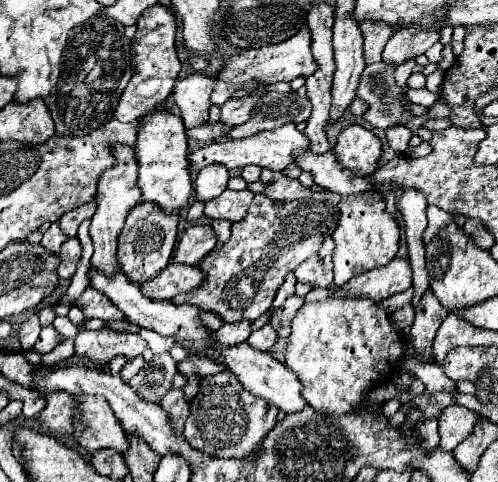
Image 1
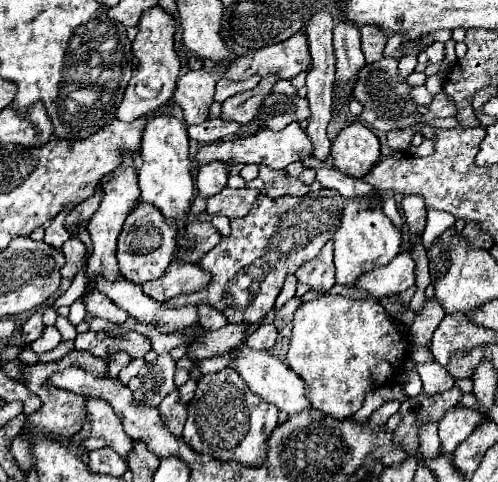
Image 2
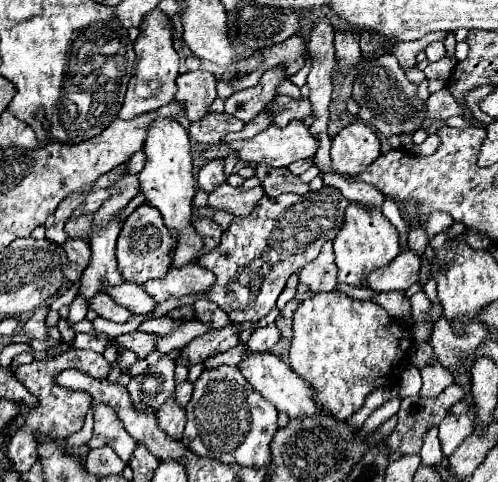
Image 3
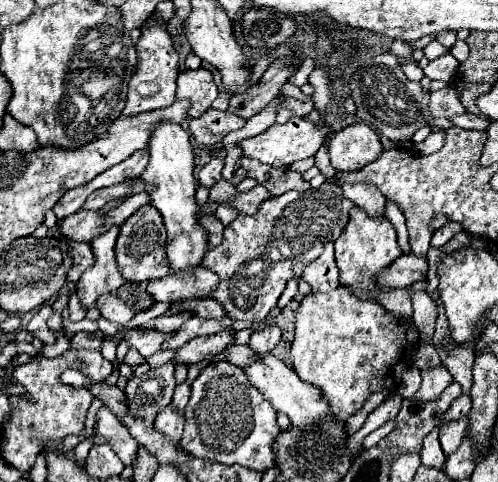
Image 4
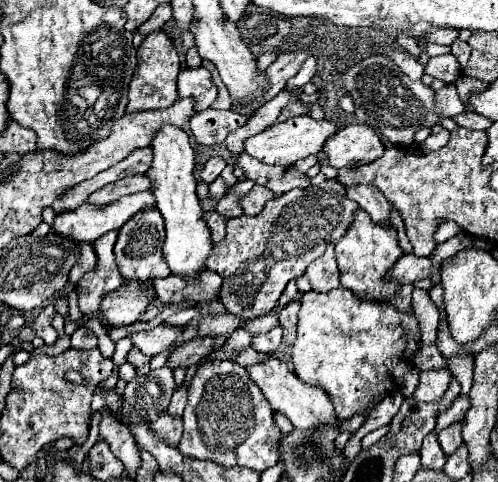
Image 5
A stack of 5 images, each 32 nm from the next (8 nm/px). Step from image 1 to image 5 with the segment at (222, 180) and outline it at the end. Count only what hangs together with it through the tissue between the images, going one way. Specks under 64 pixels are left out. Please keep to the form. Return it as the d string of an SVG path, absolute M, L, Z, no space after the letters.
M220 156L210 158L210 160L204 164L202 172L200 172L200 180L202 180L204 184L212 184L212 182L220 176L220 172L224 170L224 166L226 166L226 160L224 160L224 158L220 158Z

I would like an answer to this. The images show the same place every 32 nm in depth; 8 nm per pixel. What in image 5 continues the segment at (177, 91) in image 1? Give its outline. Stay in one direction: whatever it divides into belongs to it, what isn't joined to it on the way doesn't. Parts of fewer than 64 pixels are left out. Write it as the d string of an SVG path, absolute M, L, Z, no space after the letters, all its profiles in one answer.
M182 68L178 74L178 98L194 98L194 114L210 108L218 90L206 68Z

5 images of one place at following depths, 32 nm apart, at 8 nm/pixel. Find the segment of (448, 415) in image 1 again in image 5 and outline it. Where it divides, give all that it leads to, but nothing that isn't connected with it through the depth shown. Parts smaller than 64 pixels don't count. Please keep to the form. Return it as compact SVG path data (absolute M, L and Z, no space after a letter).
M460 420L460 422L454 422L448 428L440 430L438 440L440 440L440 446L442 446L442 450L444 450L446 456L450 456L452 452L456 452L456 448L462 444L462 426L464 426L464 422Z

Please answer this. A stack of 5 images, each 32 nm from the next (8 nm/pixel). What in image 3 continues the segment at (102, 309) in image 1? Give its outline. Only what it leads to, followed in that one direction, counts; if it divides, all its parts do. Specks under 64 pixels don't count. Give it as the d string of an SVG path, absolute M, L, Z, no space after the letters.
M98 292L90 302L88 308L92 308L100 318L112 320L112 322L126 322L132 314L126 308L120 308L110 296L106 296L104 292Z

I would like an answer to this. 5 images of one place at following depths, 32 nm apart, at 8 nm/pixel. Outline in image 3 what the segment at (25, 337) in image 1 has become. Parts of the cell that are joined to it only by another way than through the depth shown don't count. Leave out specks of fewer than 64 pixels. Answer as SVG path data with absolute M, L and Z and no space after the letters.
M44 306L36 308L34 316L24 324L24 332L28 338L40 338L40 340L46 338L46 322L44 322L46 312L48 312L48 308L44 308Z

